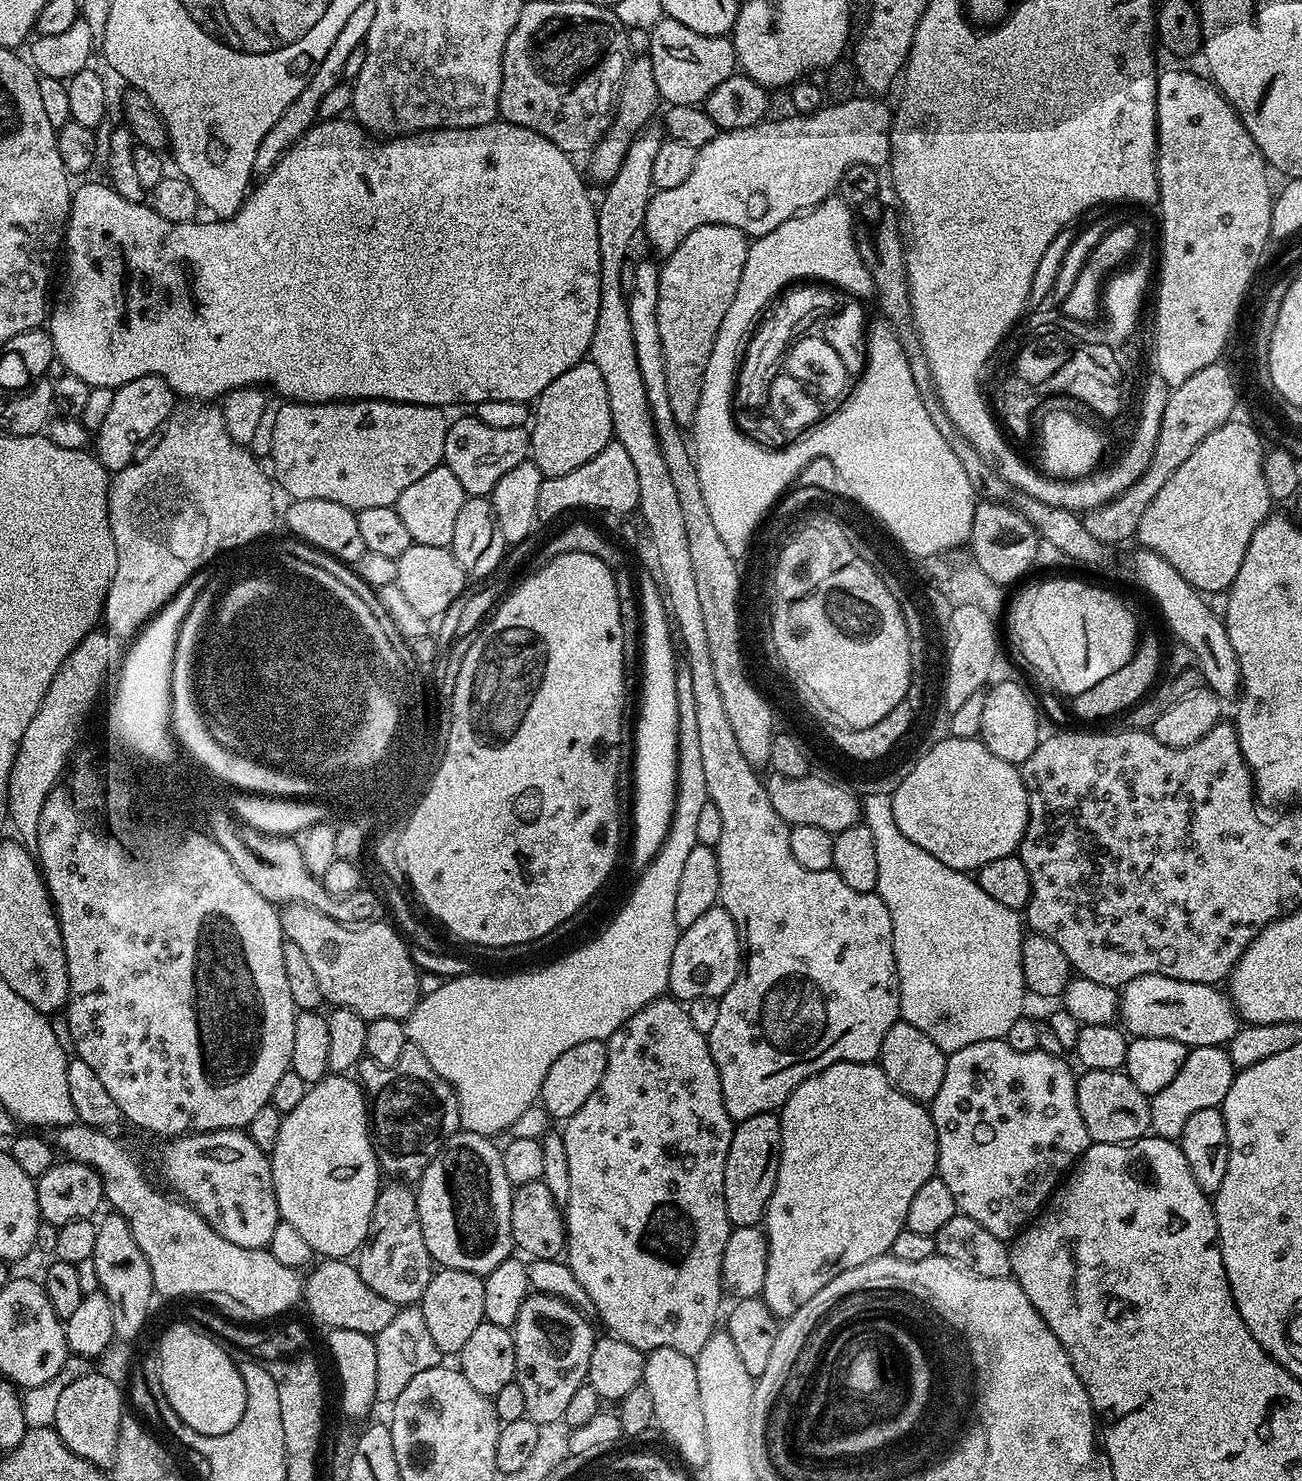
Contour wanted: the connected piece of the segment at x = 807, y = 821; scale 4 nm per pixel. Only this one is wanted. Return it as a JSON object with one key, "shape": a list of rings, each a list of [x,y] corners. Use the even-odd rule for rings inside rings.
{"shape":[[[775,774],[769,777],[766,780],[766,787],[770,802],[789,826],[822,826],[822,830],[835,834],[861,823],[862,800],[851,787],[843,784],[843,788],[842,785],[835,784],[832,780],[823,780],[815,774],[802,778],[786,778]]]}

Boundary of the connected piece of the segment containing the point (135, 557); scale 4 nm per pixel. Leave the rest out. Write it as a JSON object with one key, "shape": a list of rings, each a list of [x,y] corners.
{"shape":[[[200,402],[199,411],[186,411],[175,420],[167,420],[162,435],[151,445],[153,448],[111,477],[108,517],[118,566],[104,599],[102,624],[119,642],[135,641],[148,621],[195,574],[193,569],[200,561],[213,556],[218,550],[224,550],[227,545],[256,536],[256,533],[268,528],[272,520],[272,511],[276,508],[269,508],[268,485],[272,482],[269,473],[263,472],[263,465],[245,445],[230,438],[223,411],[212,407],[216,406]]]}

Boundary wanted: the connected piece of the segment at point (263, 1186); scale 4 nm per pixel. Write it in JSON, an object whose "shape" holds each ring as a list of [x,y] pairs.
{"shape":[[[238,1128],[190,1132],[165,1144],[168,1145],[160,1152],[160,1172],[169,1184],[167,1187],[198,1210],[226,1242],[247,1248],[268,1248],[281,1221],[269,1153],[259,1149],[247,1131]]]}

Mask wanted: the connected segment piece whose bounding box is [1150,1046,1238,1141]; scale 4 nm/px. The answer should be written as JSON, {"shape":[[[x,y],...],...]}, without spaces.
{"shape":[[[1202,1046],[1191,1049],[1186,1062],[1182,1062],[1182,1070],[1178,1070],[1174,1082],[1170,1082],[1170,1086],[1158,1090],[1158,1094],[1150,1098],[1151,1131],[1167,1140],[1179,1141],[1182,1126],[1186,1126],[1186,1121],[1196,1111],[1220,1108],[1223,1105],[1237,1071],[1230,1062],[1227,1047]]]}

